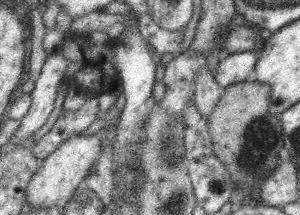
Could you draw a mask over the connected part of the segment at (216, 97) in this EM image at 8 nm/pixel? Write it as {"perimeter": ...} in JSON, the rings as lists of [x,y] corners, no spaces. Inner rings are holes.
{"perimeter":[[[205,66],[195,82],[197,104],[204,117],[211,121],[215,109],[227,94],[227,88],[218,83],[212,68]]]}

